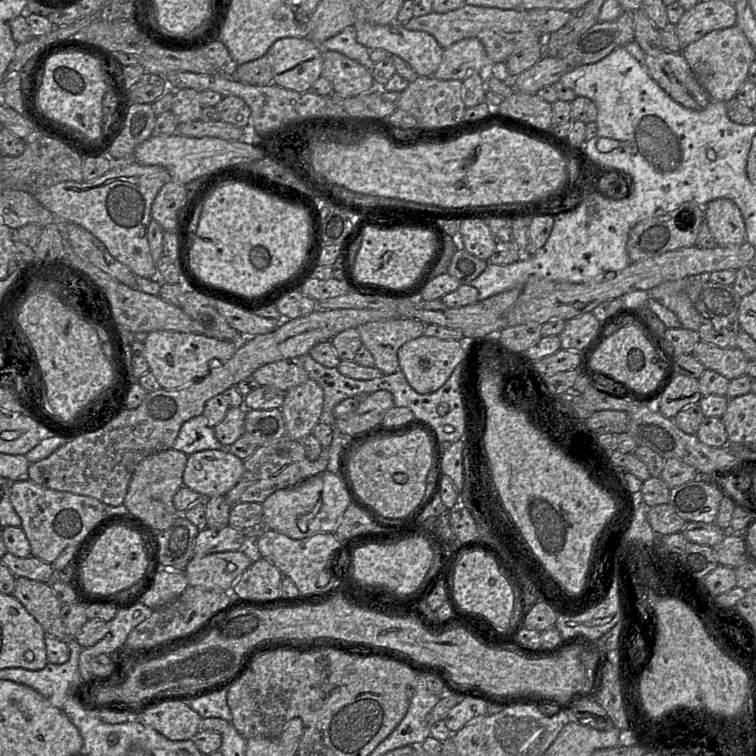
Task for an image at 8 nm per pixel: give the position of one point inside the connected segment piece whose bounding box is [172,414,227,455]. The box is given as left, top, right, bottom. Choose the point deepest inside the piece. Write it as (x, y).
(195, 435)

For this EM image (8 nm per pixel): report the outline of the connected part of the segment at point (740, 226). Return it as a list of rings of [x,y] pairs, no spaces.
[[[717,198],[706,204],[705,221],[718,245],[736,245],[746,241],[746,228],[737,204],[728,198]]]

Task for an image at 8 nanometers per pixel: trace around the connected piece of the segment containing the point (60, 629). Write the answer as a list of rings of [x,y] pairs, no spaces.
[[[16,577],[12,596],[40,624],[49,636],[67,641],[68,633],[60,618],[61,604],[52,593],[49,583]]]

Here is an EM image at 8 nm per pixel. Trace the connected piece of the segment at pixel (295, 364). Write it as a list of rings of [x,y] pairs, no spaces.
[[[301,356],[268,363],[251,375],[261,386],[274,386],[283,392],[303,384],[309,377]]]

